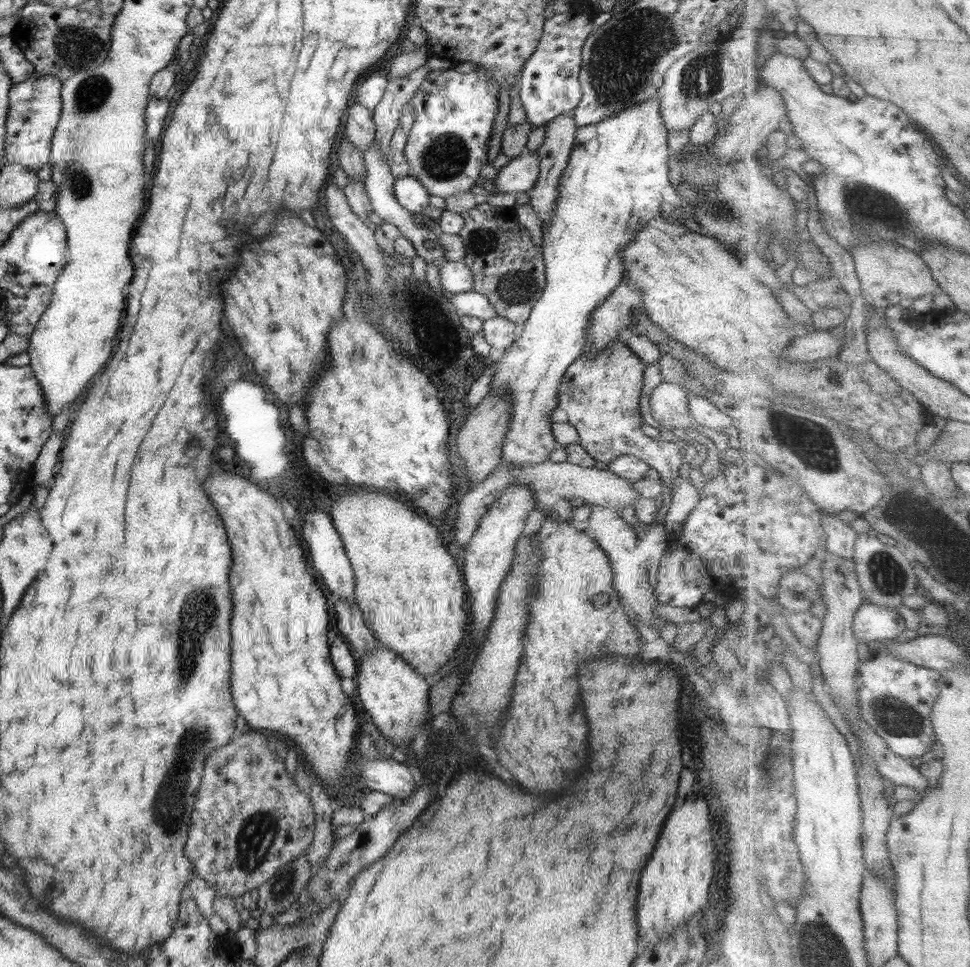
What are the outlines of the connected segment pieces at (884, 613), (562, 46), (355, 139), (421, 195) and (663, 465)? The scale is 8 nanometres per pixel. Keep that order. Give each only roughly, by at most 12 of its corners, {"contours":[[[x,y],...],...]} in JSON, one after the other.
{"contours":[[[866,602],[857,612],[861,642],[894,640],[908,630],[898,609]],[[592,16],[546,19],[523,66],[520,101],[536,128],[574,112]],[[352,100],[340,130],[364,153],[376,129],[371,110]],[[409,175],[393,181],[396,200],[411,213],[430,204],[428,189]],[[619,340],[564,373],[558,408],[600,462],[676,488],[690,456],[640,426],[646,366]]]}

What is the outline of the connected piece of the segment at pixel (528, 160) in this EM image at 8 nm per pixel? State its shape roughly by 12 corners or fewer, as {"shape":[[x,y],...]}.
{"shape":[[526,150],[492,178],[494,194],[526,193],[539,177],[537,150]]}

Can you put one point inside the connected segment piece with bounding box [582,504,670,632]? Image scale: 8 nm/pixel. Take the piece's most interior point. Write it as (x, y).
(635, 562)

